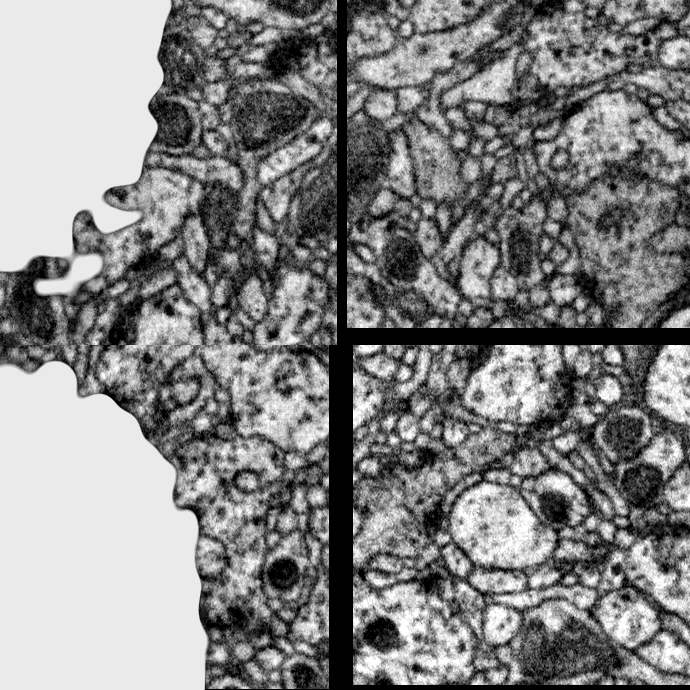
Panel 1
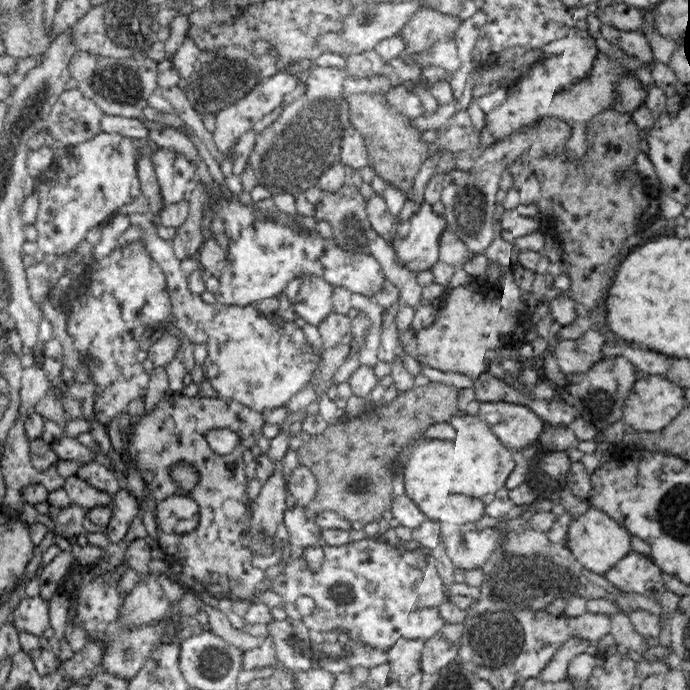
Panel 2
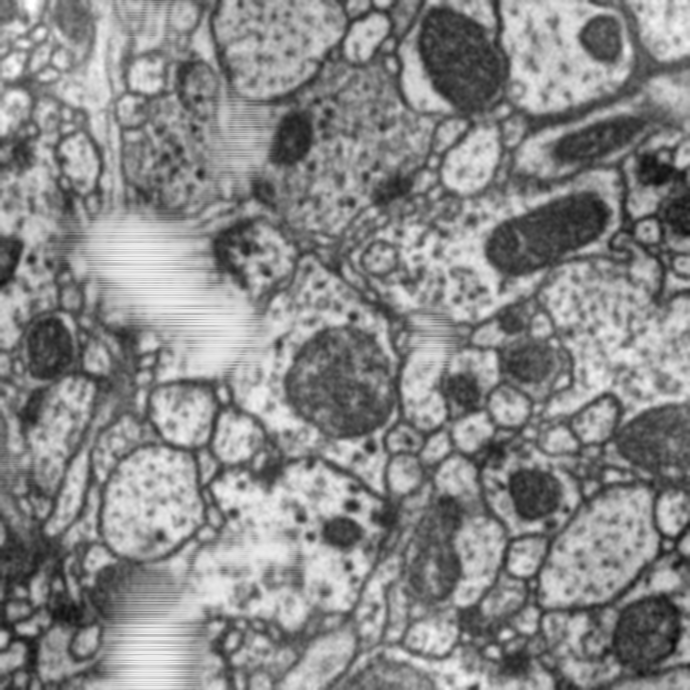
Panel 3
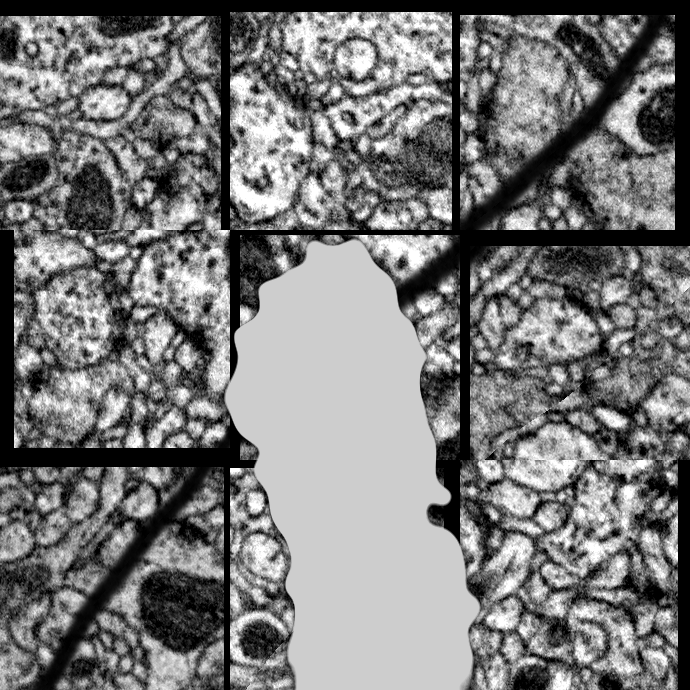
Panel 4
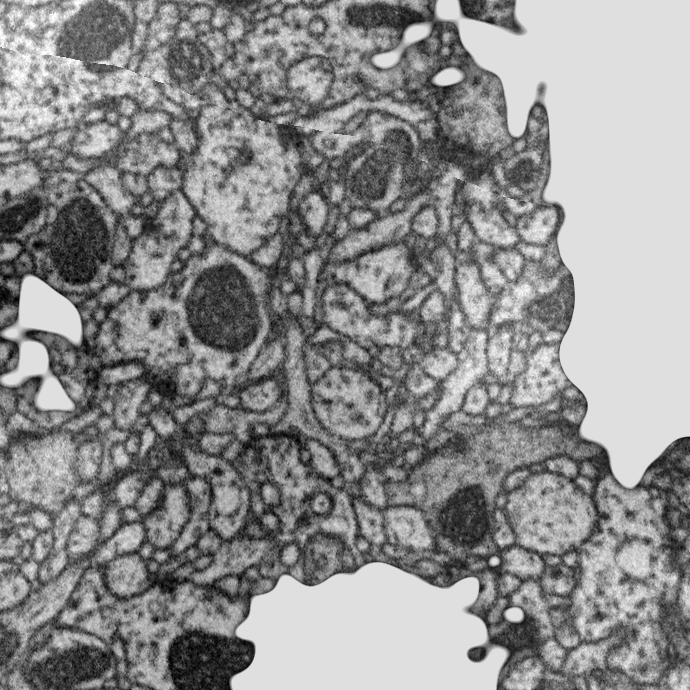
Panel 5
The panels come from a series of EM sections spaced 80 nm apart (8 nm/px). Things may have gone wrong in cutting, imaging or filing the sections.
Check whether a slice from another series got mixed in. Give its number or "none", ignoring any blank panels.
3

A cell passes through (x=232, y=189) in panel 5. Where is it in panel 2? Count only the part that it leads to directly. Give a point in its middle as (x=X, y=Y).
(x=177, y=174)

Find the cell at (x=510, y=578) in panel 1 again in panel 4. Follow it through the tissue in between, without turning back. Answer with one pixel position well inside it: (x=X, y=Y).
(x=516, y=501)

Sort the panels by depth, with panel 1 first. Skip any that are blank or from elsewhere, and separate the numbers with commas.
1, 2, 4, 5

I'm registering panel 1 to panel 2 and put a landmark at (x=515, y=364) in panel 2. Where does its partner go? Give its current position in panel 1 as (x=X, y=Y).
(x=556, y=438)

